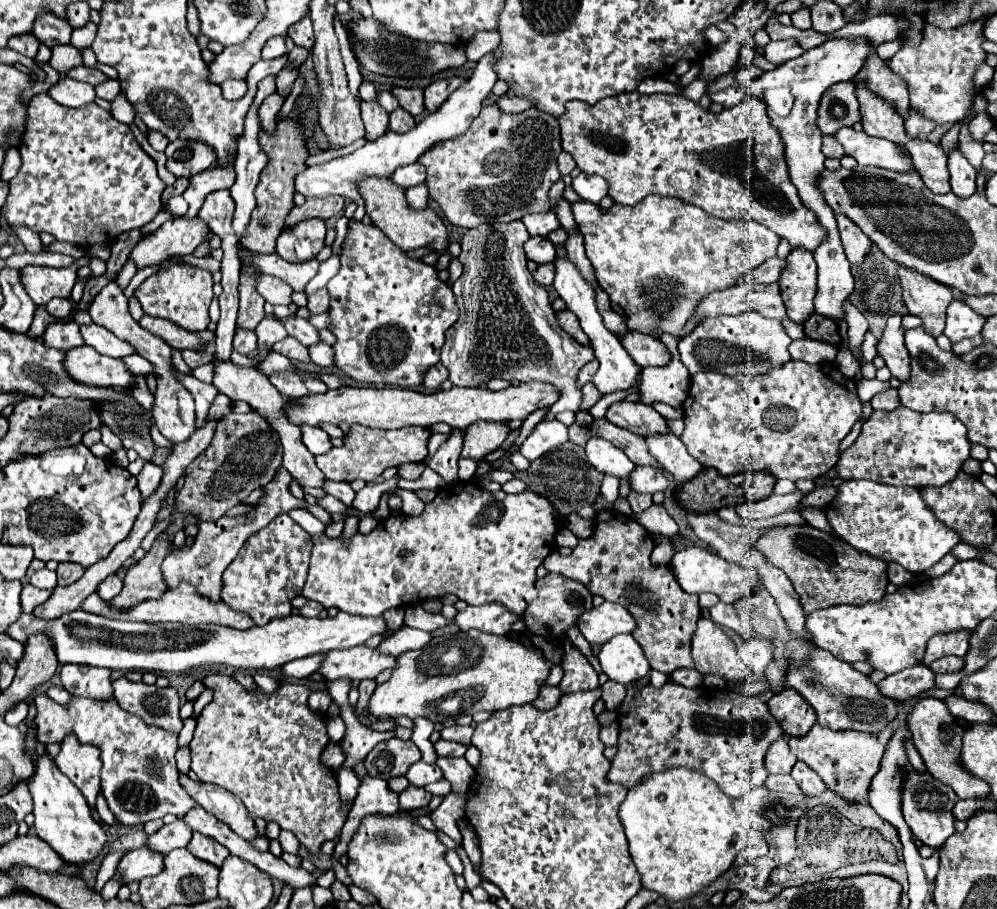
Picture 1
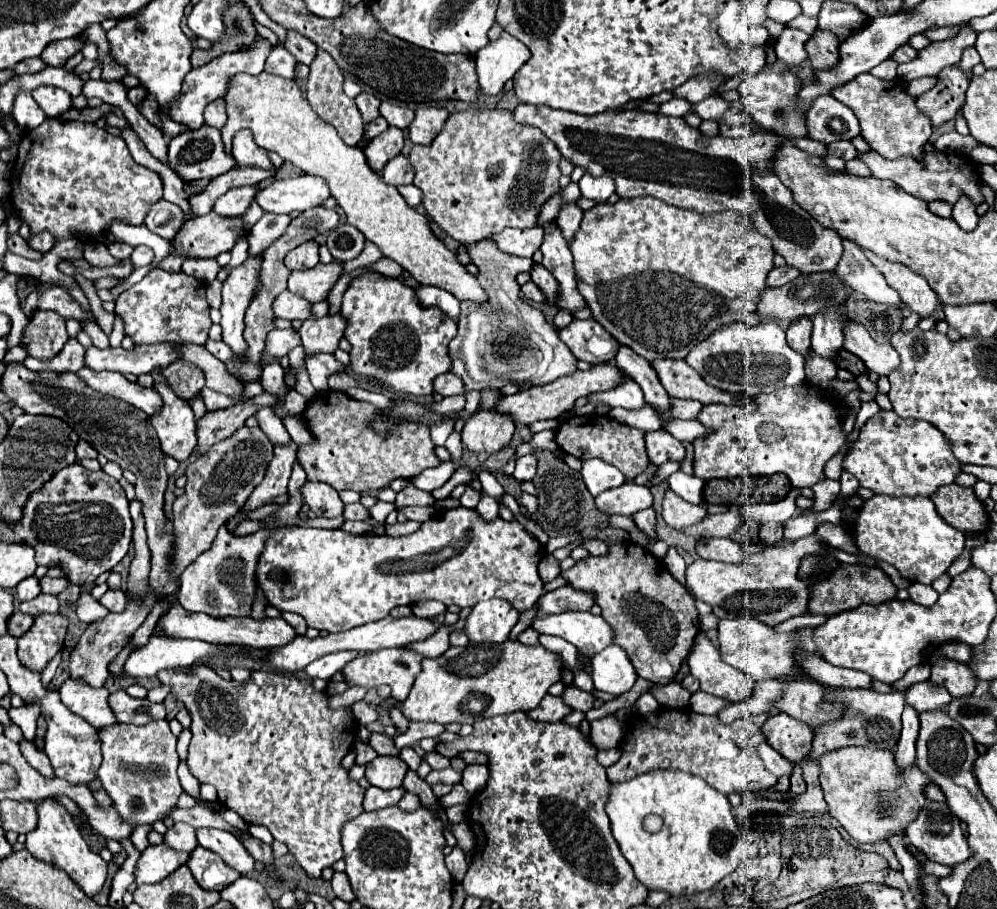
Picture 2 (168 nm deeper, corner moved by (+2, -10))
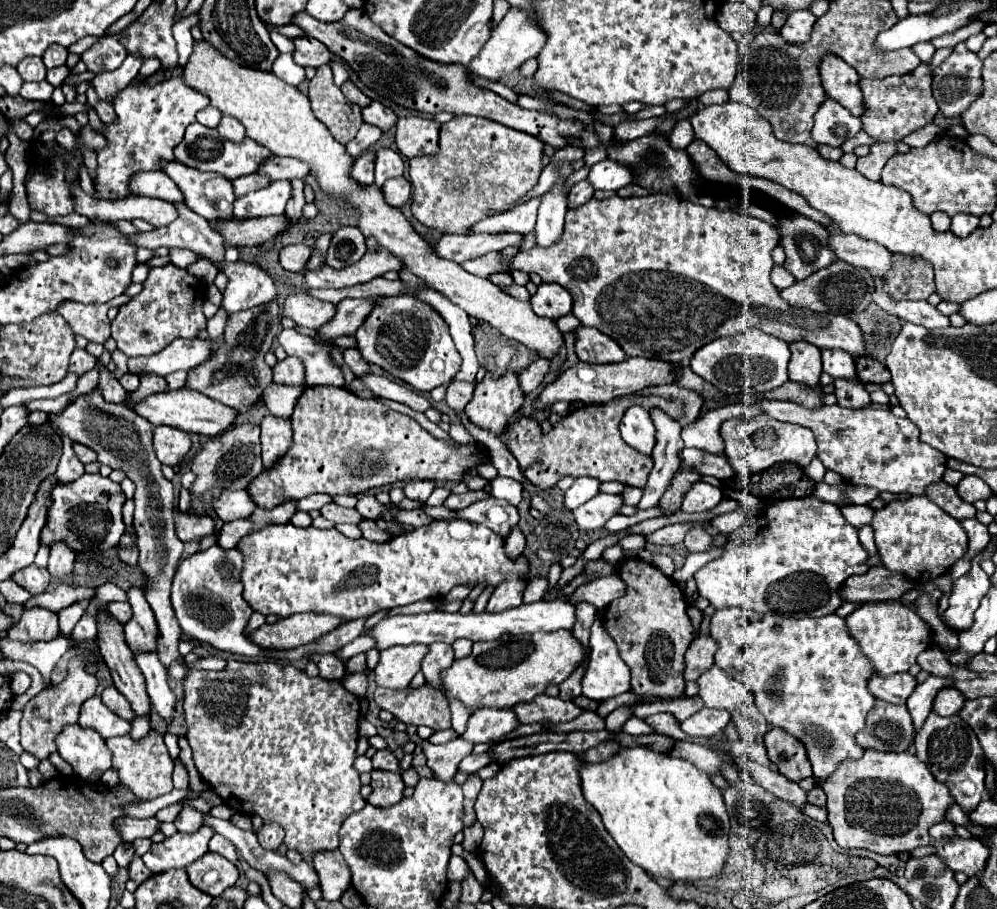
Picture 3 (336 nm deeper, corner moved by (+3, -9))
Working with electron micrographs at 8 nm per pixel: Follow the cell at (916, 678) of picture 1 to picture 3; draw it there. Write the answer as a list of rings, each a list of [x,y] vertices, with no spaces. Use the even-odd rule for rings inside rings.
[[[942,687],[942,689],[938,691],[936,699],[934,699],[934,711],[936,711],[938,715],[956,715],[956,713],[962,709],[964,701],[966,701],[966,699],[964,699],[962,693],[958,693],[956,689],[952,689],[952,687]]]

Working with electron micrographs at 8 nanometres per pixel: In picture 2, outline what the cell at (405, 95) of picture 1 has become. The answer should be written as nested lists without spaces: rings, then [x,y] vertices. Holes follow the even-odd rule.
[[[381,102],[379,114],[389,122],[389,126],[397,126],[401,130],[405,130],[413,120],[413,110],[401,108],[401,106],[393,106],[389,102]]]

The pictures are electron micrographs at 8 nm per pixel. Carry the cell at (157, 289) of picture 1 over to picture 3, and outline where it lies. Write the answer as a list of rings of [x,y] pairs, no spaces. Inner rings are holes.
[[[168,263],[164,267],[152,267],[142,285],[144,287],[136,297],[120,305],[118,315],[112,323],[112,335],[122,353],[126,353],[128,357],[158,353],[158,349],[164,349],[164,345],[168,345],[170,341],[178,337],[196,339],[198,333],[206,329],[208,319],[202,313],[206,293],[204,283],[198,277]]]

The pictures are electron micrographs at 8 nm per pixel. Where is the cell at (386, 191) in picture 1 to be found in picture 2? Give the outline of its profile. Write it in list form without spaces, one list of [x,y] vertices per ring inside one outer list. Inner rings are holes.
[[[265,72],[257,76],[237,74],[231,78],[223,100],[227,100],[229,116],[227,124],[221,128],[227,152],[231,150],[231,138],[235,132],[241,128],[252,129],[254,141],[261,148],[281,154],[285,162],[291,162],[305,174],[321,176],[327,182],[331,196],[345,210],[347,222],[359,228],[367,240],[379,246],[383,256],[395,260],[419,284],[447,290],[461,302],[471,300],[487,304],[487,292],[479,286],[479,280],[467,272],[455,252],[435,238],[429,228],[429,220],[415,208],[407,206],[397,188],[387,186],[381,176],[367,166],[359,148],[351,148],[341,142],[337,130],[313,112],[295,80]]]

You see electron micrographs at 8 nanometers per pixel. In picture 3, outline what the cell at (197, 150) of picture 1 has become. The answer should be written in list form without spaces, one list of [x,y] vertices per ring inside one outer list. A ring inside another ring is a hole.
[[[192,123],[188,125],[186,129],[186,135],[182,139],[180,145],[174,147],[174,159],[180,161],[182,165],[186,167],[194,167],[198,171],[214,171],[214,173],[220,173],[224,175],[226,179],[236,179],[236,177],[242,177],[242,175],[250,175],[250,173],[256,173],[256,167],[262,159],[270,157],[272,153],[258,145],[256,141],[248,139],[244,141],[242,145],[234,145],[230,141],[226,141],[218,129],[210,129],[210,127],[204,127],[200,123]]]

